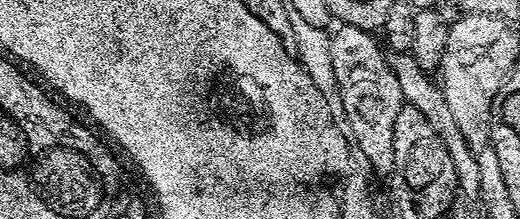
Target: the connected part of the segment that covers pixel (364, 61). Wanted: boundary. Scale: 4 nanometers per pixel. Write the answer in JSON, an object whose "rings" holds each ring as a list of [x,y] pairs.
{"rings":[[[344,26],[340,30],[331,33],[330,64],[333,64],[339,89],[339,105],[347,117],[344,128],[352,137],[354,146],[356,143],[359,150],[365,151],[370,165],[385,175],[392,165],[393,122],[405,104],[404,86],[396,72],[389,69],[368,32],[351,26]]]}

